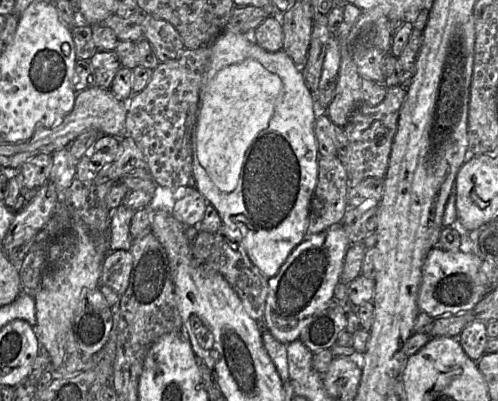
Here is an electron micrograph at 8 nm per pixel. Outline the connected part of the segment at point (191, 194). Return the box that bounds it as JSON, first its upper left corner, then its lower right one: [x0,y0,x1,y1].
[172,185,207,226]

